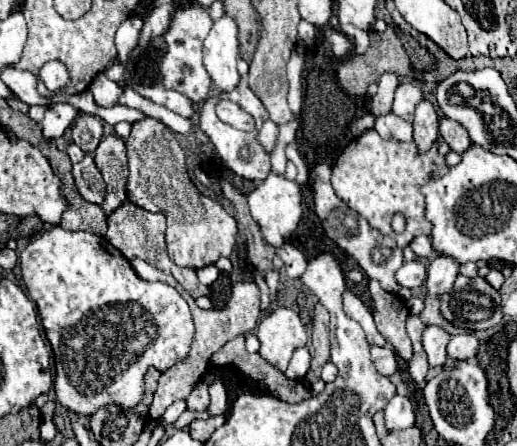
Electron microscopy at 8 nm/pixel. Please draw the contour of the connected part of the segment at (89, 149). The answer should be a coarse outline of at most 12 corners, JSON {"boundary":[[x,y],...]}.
{"boundary":[[82,113],[72,127],[72,141],[94,153],[102,141],[102,119]]}

